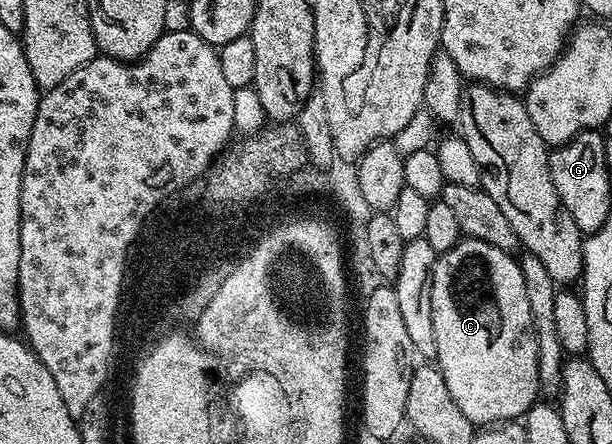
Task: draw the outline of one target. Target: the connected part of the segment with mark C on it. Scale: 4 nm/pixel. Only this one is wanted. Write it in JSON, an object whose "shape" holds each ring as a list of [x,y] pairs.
{"shape":[[[468,238],[458,240],[455,246],[440,253],[431,274],[431,322],[435,322],[437,339],[436,367],[447,382],[447,390],[451,390],[451,398],[459,402],[459,410],[467,414],[473,425],[516,421],[524,417],[532,404],[538,403],[539,350],[527,298],[527,282],[514,253],[499,250],[499,246],[491,246],[491,242]]]}

